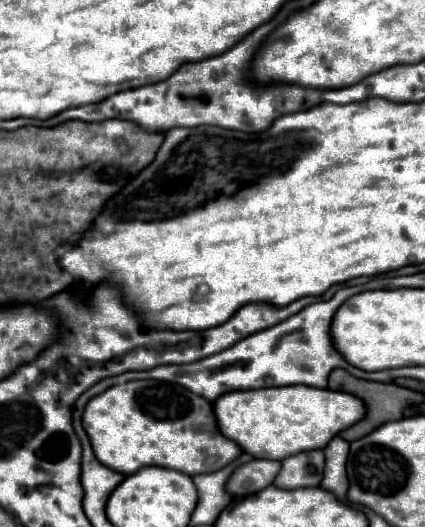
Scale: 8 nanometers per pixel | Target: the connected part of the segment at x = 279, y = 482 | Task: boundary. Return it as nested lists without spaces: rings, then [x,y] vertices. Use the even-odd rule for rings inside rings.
[[[300,452],[282,460],[282,472],[274,480],[278,488],[306,488],[318,486],[324,470],[324,452]]]

